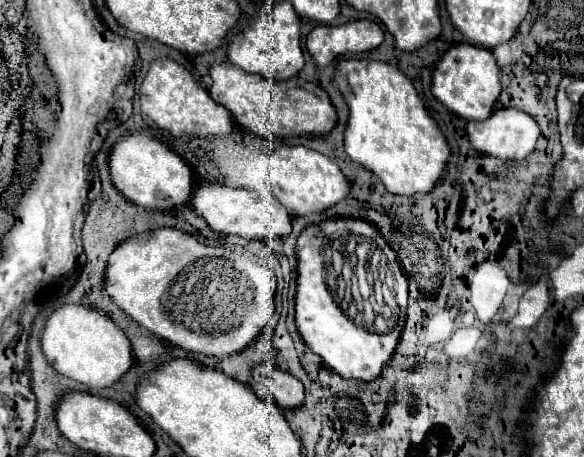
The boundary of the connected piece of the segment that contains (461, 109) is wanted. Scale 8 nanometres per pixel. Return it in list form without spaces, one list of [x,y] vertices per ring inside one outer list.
[[[471,43],[453,45],[435,65],[431,79],[433,95],[455,115],[463,119],[487,119],[499,97],[499,67],[489,49]]]

